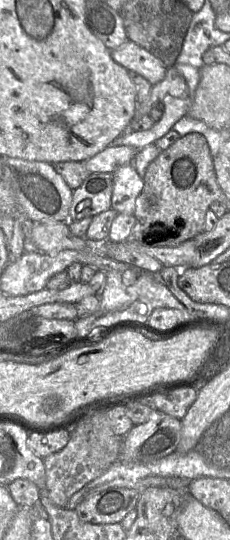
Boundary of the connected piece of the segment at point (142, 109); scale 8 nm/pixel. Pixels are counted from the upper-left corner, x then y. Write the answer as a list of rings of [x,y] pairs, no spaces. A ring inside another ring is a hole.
[[[175,66],[167,68],[165,78],[152,86],[148,97],[142,103],[137,103],[136,117],[148,115],[150,110],[156,104],[161,103],[166,96],[176,98],[186,98],[188,96],[188,87],[185,79]]]

